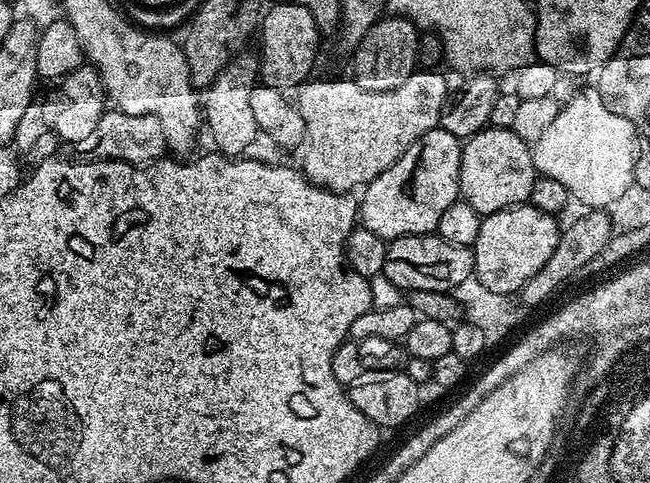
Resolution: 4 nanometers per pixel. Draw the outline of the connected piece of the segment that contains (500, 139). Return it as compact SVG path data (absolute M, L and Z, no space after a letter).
M486 127L463 141L460 150L460 195L480 217L498 210L513 208L515 204L527 204L532 199L536 167L532 161L529 141L519 136L519 131L510 128Z

